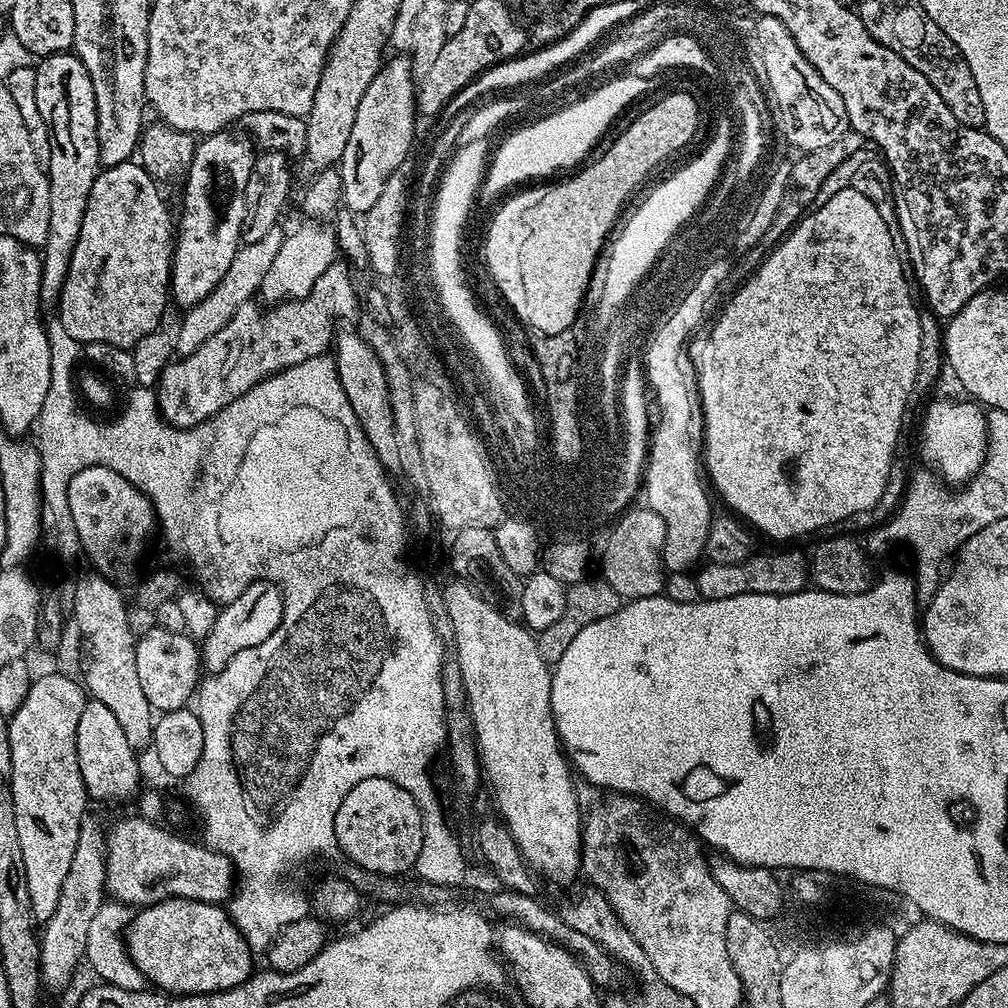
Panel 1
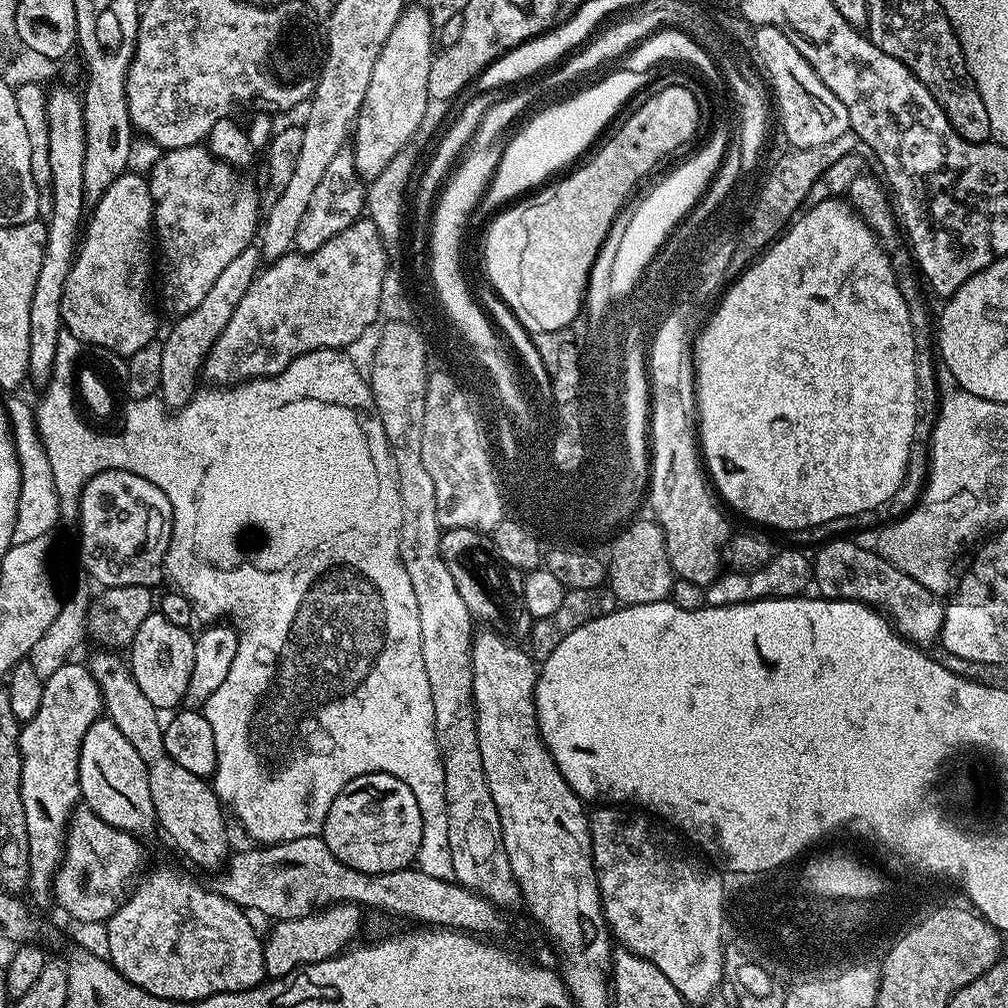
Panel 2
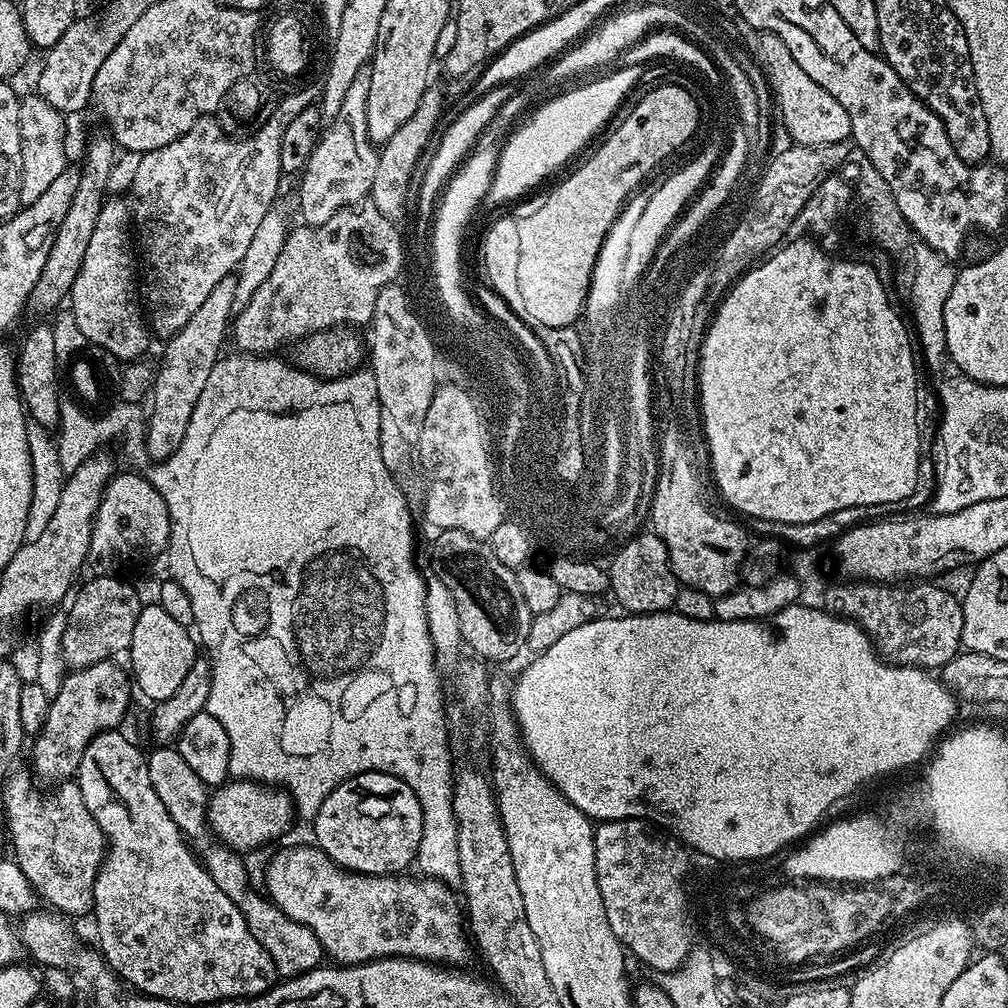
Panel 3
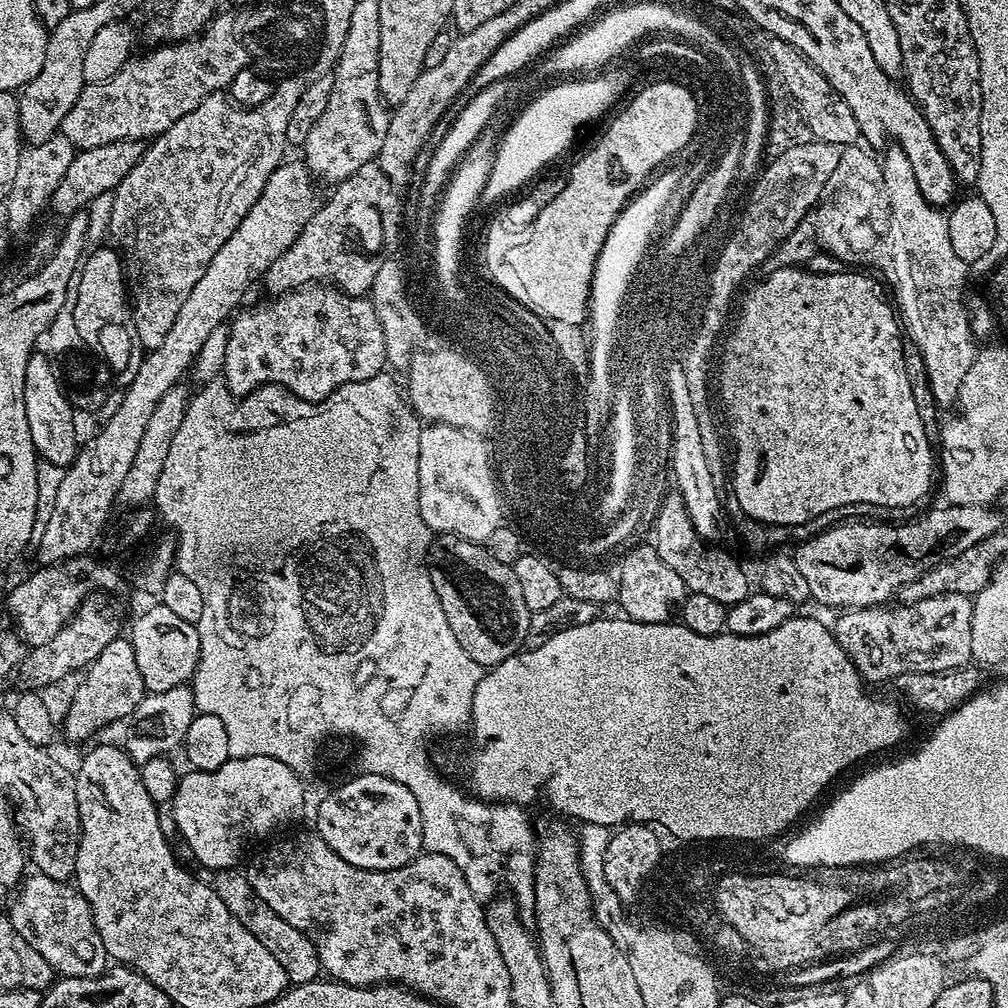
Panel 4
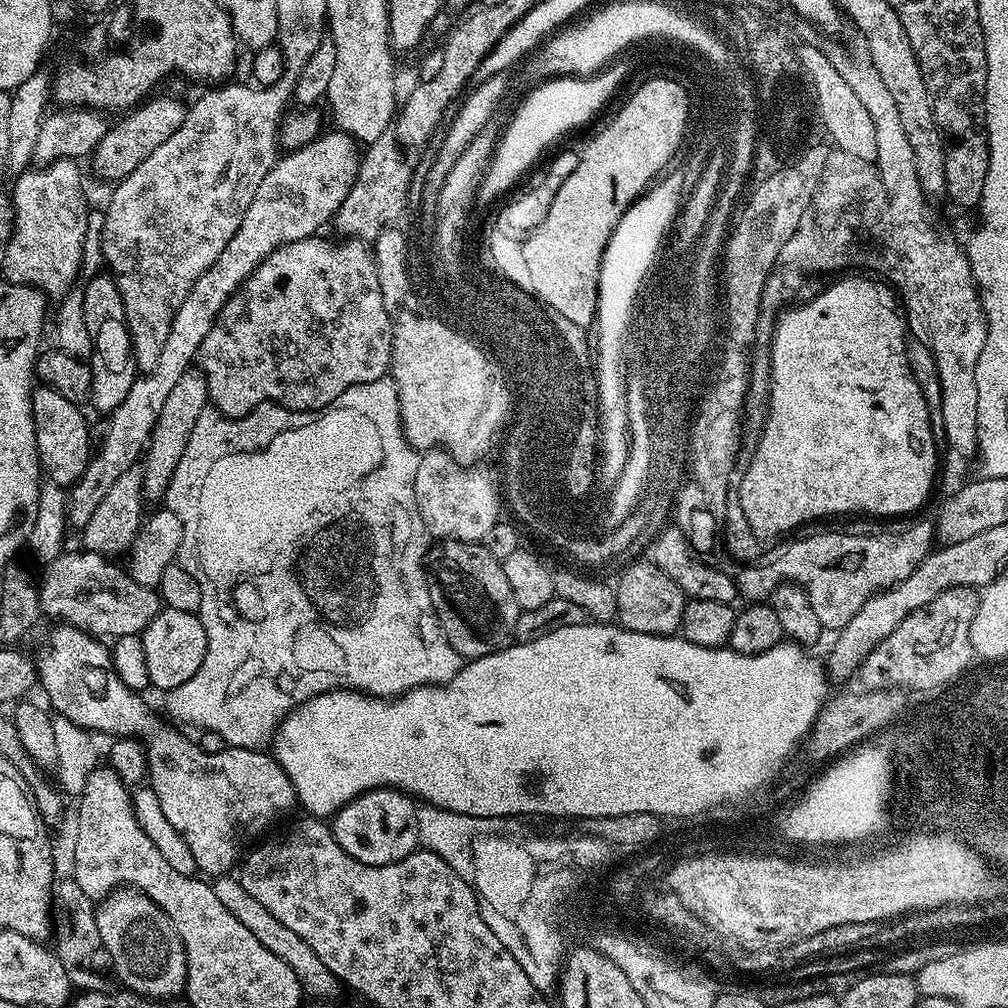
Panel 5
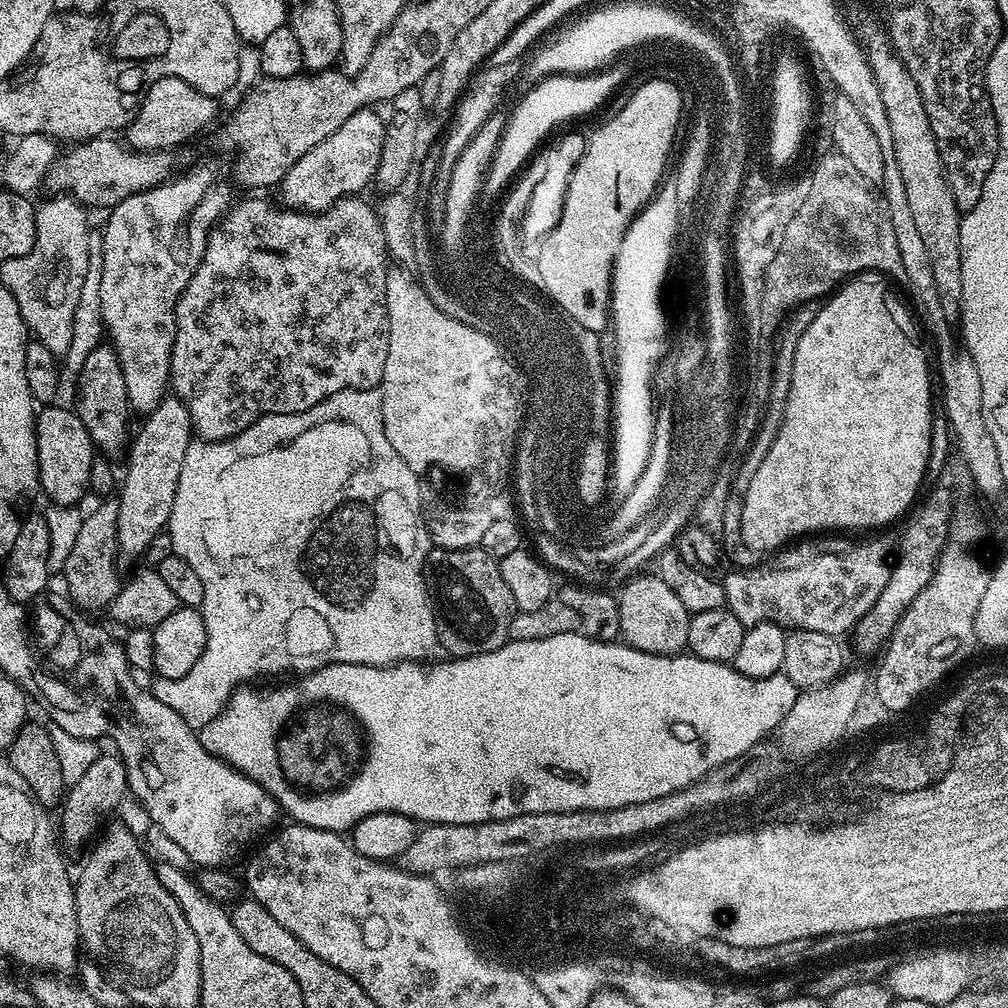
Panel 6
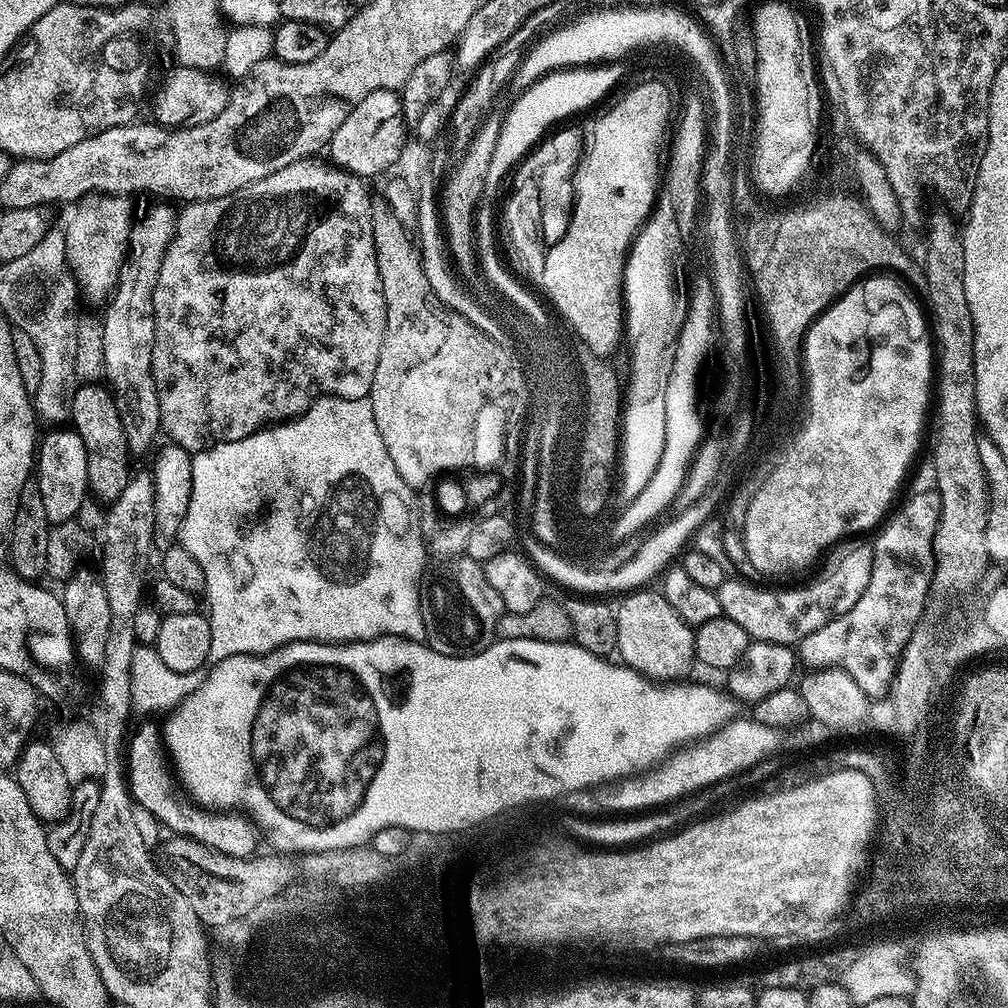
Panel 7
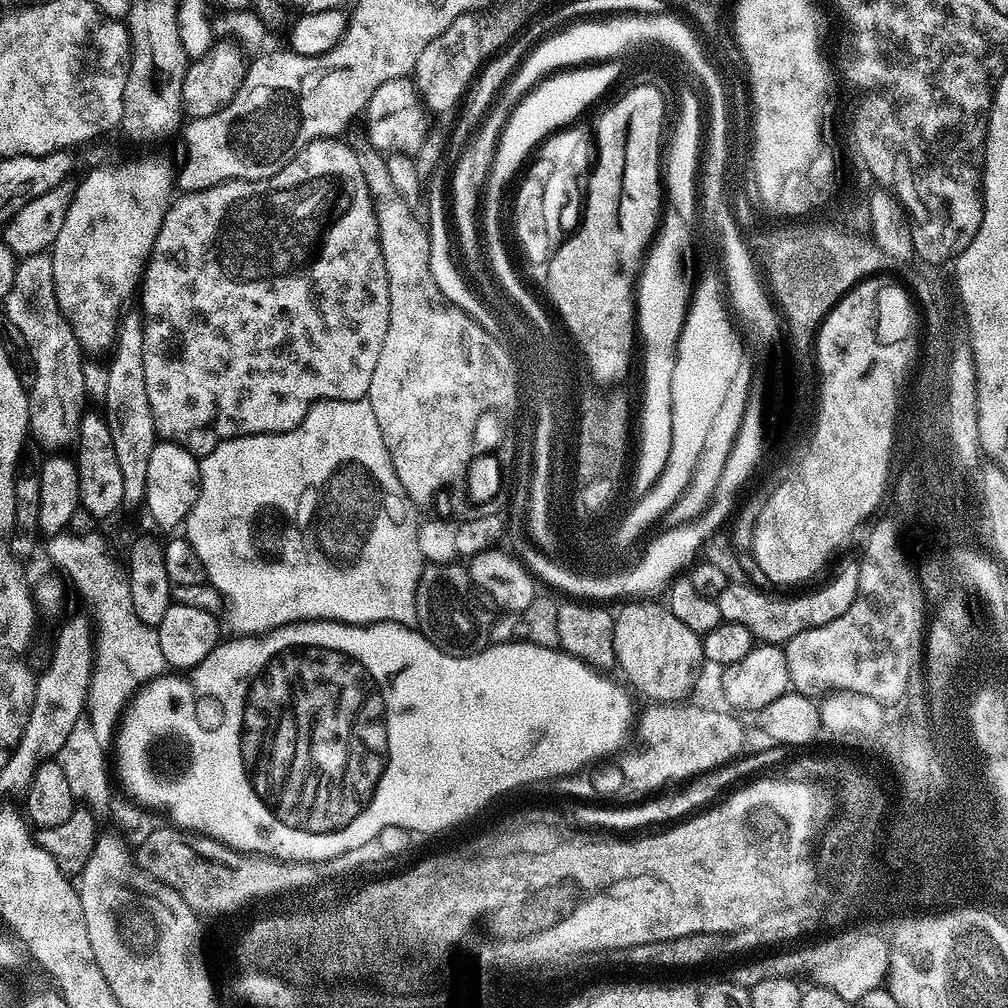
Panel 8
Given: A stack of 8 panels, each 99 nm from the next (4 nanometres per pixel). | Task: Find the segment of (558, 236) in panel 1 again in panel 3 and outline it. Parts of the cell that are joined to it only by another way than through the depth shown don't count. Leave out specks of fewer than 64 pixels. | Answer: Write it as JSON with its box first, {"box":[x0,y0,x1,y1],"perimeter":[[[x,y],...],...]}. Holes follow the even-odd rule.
{"box":[515,84,702,328],"perimeter":[[[664,84],[661,88],[652,88],[632,109],[628,112],[628,117],[601,142],[597,143],[591,149],[592,157],[589,158],[585,164],[580,164],[520,225],[516,228],[516,296],[520,299],[520,305],[515,305],[515,313],[524,318],[524,320],[531,322],[536,326],[550,326],[551,328],[562,328],[568,325],[575,325],[582,316],[582,305],[588,296],[588,288],[592,278],[592,271],[595,268],[596,259],[599,256],[600,247],[603,240],[607,236],[607,232],[611,230],[612,224],[619,217],[620,211],[628,203],[630,197],[643,185],[644,179],[651,174],[656,168],[656,163],[659,160],[667,158],[671,152],[676,152],[692,135],[696,132],[696,127],[701,127],[702,121],[700,116],[700,109],[697,108],[696,100],[687,91],[684,86],[679,84]]]}

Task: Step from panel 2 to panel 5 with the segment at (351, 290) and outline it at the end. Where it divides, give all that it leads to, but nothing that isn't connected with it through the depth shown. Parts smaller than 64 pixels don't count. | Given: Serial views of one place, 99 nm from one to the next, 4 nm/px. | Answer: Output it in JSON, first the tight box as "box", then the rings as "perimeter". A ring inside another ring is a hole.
{"box":[334,130,413,242],"perimeter":[[[392,130],[384,132],[382,138],[378,138],[363,149],[354,186],[350,194],[346,194],[342,206],[334,217],[334,225],[336,224],[341,237],[365,242],[375,241],[376,235],[388,223],[405,215],[413,165],[404,155],[405,149]]]}

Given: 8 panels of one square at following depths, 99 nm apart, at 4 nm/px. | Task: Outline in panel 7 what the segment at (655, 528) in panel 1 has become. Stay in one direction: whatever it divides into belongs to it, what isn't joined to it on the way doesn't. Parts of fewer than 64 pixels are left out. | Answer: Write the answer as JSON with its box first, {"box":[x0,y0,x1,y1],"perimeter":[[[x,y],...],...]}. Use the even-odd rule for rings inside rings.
{"box":[614,590,696,682],"perimeter":[[[637,590],[623,597],[614,611],[618,622],[616,652],[619,659],[629,668],[641,672],[649,680],[676,682],[691,670],[696,660],[694,650],[694,628],[666,602],[663,591]]]}

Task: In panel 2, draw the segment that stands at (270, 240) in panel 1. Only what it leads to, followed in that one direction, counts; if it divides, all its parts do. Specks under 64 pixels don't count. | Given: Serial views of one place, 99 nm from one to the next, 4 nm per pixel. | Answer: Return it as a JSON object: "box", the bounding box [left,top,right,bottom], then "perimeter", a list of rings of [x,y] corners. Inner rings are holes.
{"box":[158,246,262,409],"perimeter":[[[249,246],[246,250],[242,250],[242,254],[238,254],[238,258],[233,258],[226,265],[226,270],[218,274],[218,279],[214,281],[214,286],[210,286],[206,298],[202,298],[202,302],[198,302],[194,310],[179,317],[175,321],[177,324],[169,330],[168,337],[163,337],[162,382],[158,395],[165,409],[182,409],[196,395],[198,391],[196,379],[198,381],[201,379],[208,351],[214,346],[218,334],[226,330],[226,322],[230,322],[230,314],[234,314],[238,302],[242,302],[242,294],[250,290],[261,268],[262,257],[259,247]]]}

